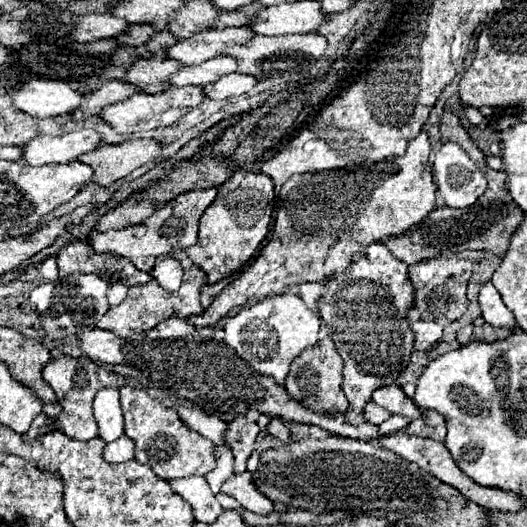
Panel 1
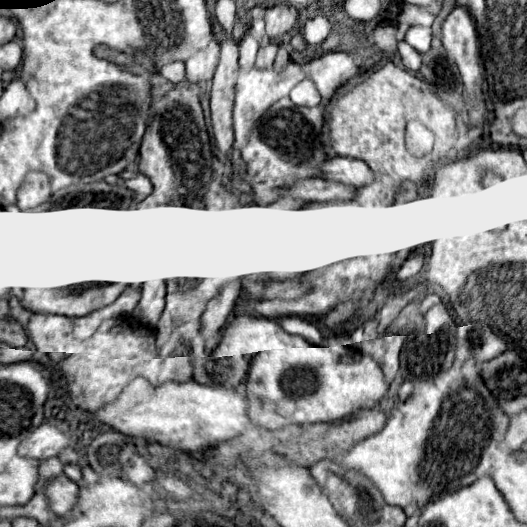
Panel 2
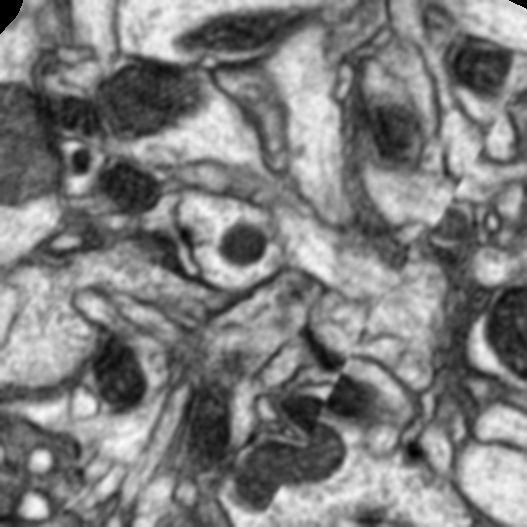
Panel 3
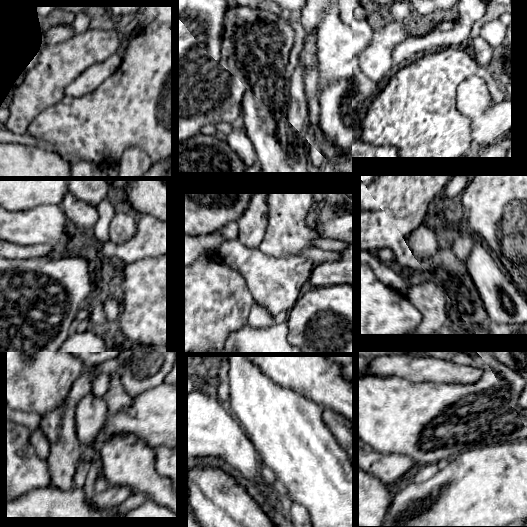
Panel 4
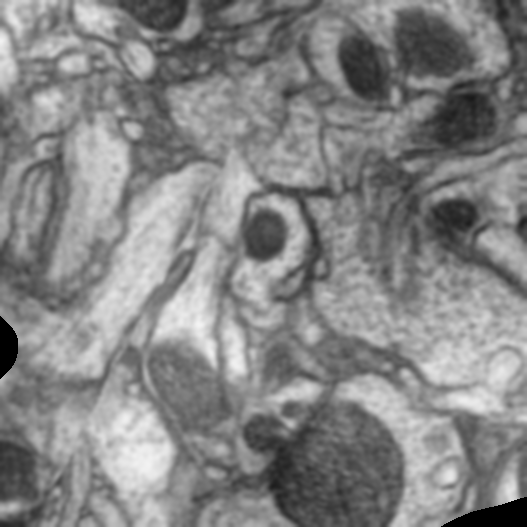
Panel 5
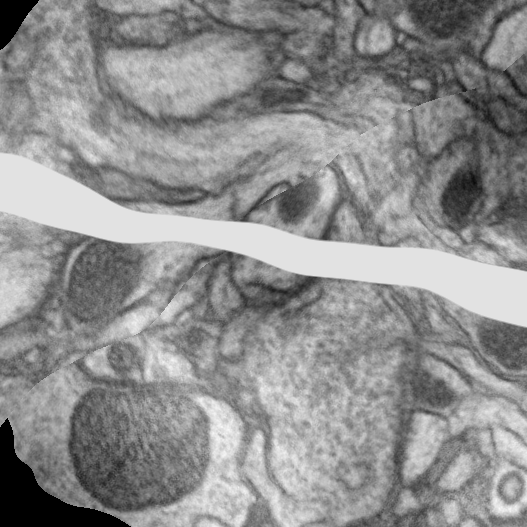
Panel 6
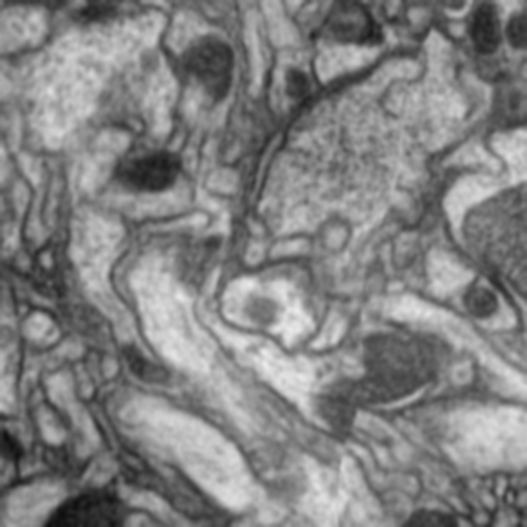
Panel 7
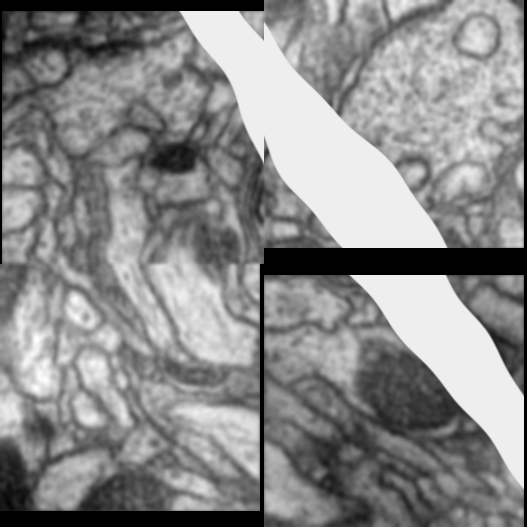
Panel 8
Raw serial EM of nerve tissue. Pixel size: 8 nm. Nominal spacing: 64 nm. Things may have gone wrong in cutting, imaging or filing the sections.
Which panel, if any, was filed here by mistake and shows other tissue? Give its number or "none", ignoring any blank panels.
1

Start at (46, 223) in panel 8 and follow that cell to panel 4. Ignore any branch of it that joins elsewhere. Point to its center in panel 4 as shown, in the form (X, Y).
(85, 215)

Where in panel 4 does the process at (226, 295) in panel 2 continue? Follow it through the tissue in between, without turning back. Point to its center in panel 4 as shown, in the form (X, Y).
(277, 283)

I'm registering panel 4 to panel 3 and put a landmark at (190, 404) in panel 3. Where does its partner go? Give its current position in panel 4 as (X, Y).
(287, 104)

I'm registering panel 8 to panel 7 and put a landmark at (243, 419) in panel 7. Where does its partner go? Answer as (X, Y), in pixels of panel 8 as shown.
(290, 420)

